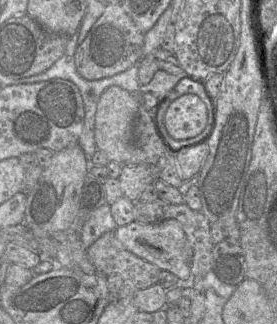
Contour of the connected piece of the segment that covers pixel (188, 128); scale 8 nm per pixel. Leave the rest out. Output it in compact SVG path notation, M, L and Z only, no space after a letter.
M184 94L173 100L164 116L166 131L176 140L197 137L203 132L207 122L207 107L195 94Z

